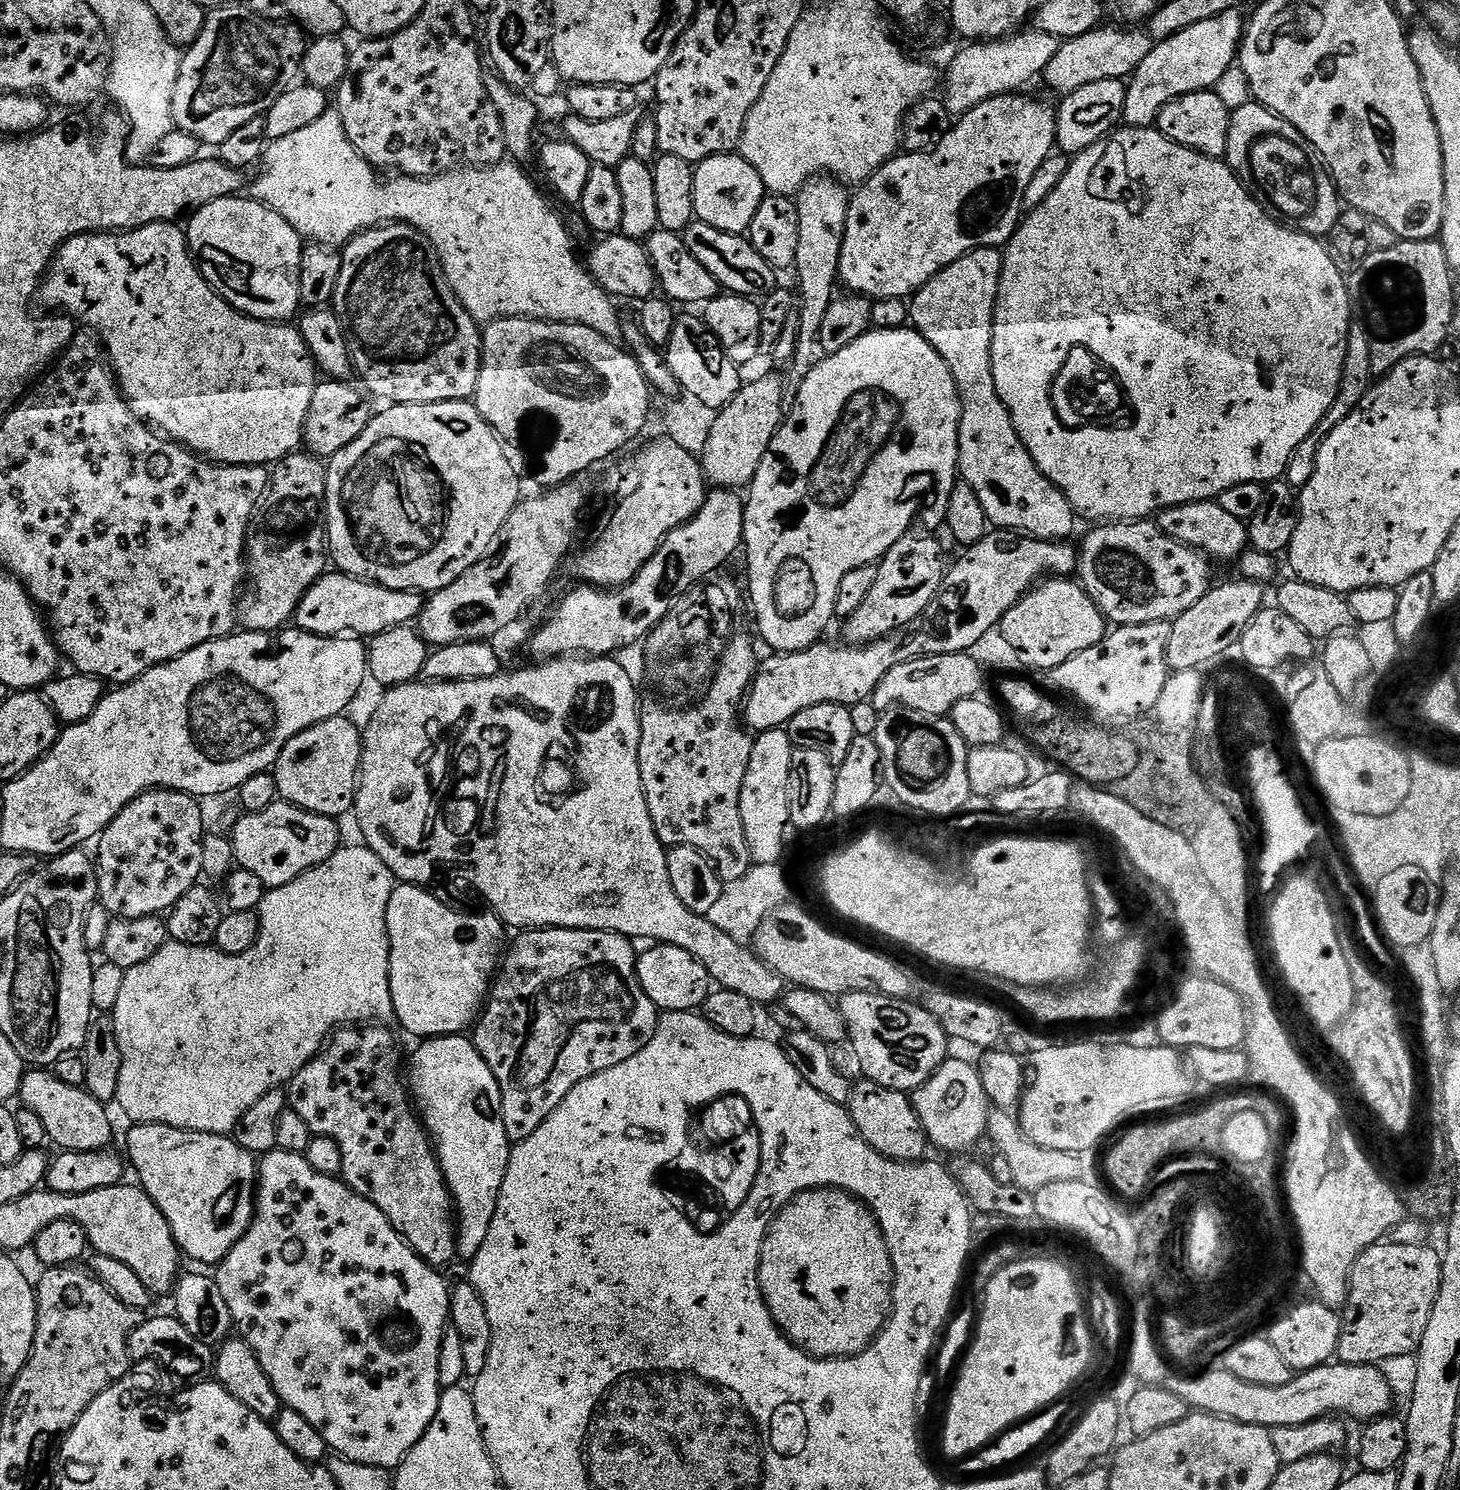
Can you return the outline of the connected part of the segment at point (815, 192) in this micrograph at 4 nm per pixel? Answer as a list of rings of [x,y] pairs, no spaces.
[[[824,174],[809,180],[796,193],[794,199],[798,206],[798,258],[794,275],[800,283],[798,309],[802,318],[802,328],[798,334],[796,353],[786,372],[787,387],[792,390],[806,382],[806,374],[810,374],[810,370],[814,370],[814,366],[818,366],[818,362],[822,362],[826,355],[819,340],[820,331],[822,321],[826,319],[826,310],[830,310],[837,295],[850,192],[841,181]]]

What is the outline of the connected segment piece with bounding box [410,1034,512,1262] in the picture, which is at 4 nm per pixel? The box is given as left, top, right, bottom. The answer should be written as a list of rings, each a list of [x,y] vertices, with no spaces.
[[[467,1035],[434,1036],[417,1044],[420,1045],[412,1056],[410,1095],[435,1147],[436,1158],[444,1171],[444,1182],[452,1194],[457,1257],[461,1261],[464,1259],[464,1262],[470,1262],[478,1250],[482,1250],[490,1222],[494,1222],[494,1210],[498,1210],[498,1194],[502,1194],[502,1178],[506,1178],[506,1166],[512,1153],[512,1144],[506,1134],[502,1094],[490,1066],[486,1066],[482,1054],[478,1054],[475,1043]]]

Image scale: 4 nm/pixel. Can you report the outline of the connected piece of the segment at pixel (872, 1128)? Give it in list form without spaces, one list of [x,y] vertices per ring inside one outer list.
[[[867,1078],[857,1079],[852,1085],[852,1097],[846,1105],[858,1134],[878,1154],[888,1160],[920,1162],[925,1159],[930,1145],[922,1122],[914,1110],[909,1093],[878,1086],[878,1082]]]

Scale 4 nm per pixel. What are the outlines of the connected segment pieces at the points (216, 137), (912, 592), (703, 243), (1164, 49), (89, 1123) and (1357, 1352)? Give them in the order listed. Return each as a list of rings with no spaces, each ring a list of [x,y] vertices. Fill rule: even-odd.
[[[247,6],[211,9],[205,15],[202,34],[180,61],[178,86],[174,86],[173,125],[199,140],[201,145],[222,145],[239,127],[267,114],[270,106],[301,79],[305,47],[306,33],[295,23],[263,20]]]
[[[915,534],[903,536],[894,542],[894,546],[880,561],[878,578],[874,581],[870,594],[866,594],[866,602],[862,602],[862,606],[858,606],[858,610],[854,610],[854,614],[843,621],[843,639],[852,646],[869,644],[904,624],[914,622],[914,618],[918,618],[918,614],[930,606],[940,591],[945,571],[944,556],[934,537]]]
[[[699,222],[692,223],[682,235],[690,254],[694,254],[694,258],[698,258],[698,262],[702,262],[702,266],[706,266],[706,270],[710,270],[710,274],[714,274],[714,278],[720,283],[721,289],[737,296],[763,298],[769,296],[778,287],[777,269],[772,268],[770,262],[766,262],[766,258],[762,258],[762,254],[758,254],[758,250],[754,250],[752,243],[743,235],[714,230],[714,226]]]
[[[1231,8],[1206,22],[1194,22],[1170,38],[1153,45],[1150,54],[1138,62],[1126,80],[1123,123],[1130,128],[1151,128],[1158,114],[1170,102],[1186,94],[1215,89],[1226,73],[1233,71],[1244,40],[1246,16],[1240,8]]]
[[[25,1071],[18,1100],[23,1107],[34,1110],[42,1118],[48,1140],[56,1143],[57,1149],[66,1152],[102,1152],[111,1145],[108,1144],[112,1140],[109,1109],[102,1102],[98,1102],[98,1098],[91,1096],[87,1088],[62,1082],[62,1078],[58,1078],[55,1071]]]
[[[1371,1244],[1348,1275],[1348,1302],[1342,1309],[1335,1359],[1342,1364],[1380,1366],[1383,1360],[1411,1357],[1426,1334],[1426,1322],[1438,1298],[1441,1263],[1441,1253],[1428,1244]]]

